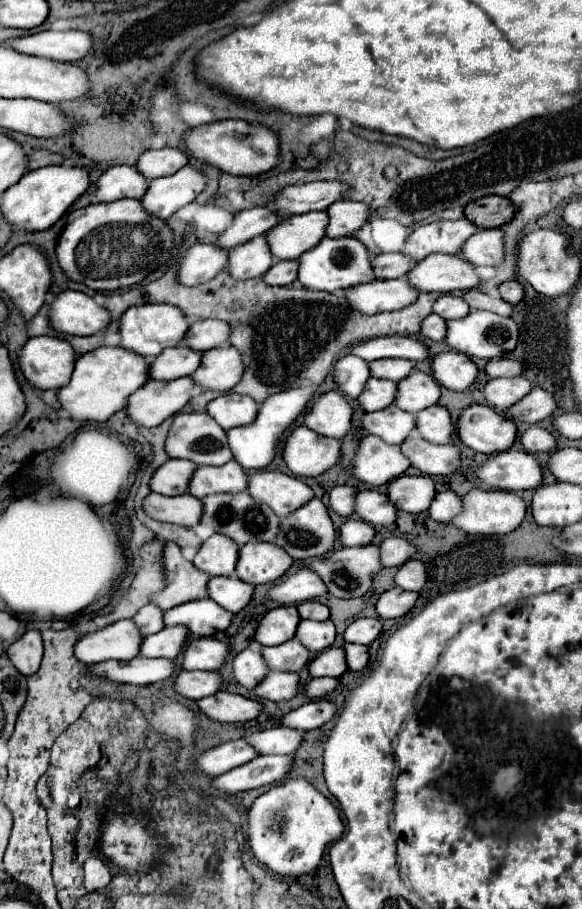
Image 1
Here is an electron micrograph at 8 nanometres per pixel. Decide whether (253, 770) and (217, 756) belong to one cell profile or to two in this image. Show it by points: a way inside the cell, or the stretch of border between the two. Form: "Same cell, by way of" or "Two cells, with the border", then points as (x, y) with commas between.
Two cells, with the border (209, 780), (222, 775), (222, 773), (227, 773), (230, 769), (240, 767), (240, 765), (248, 763), (248, 761), (257, 756)

